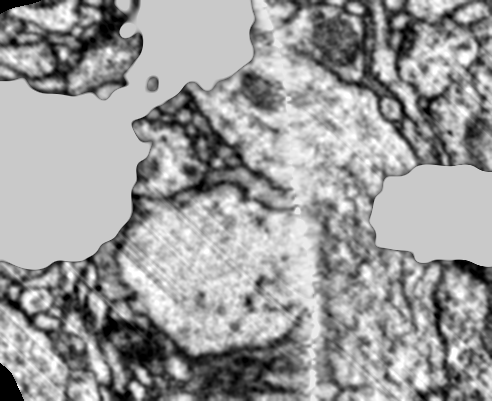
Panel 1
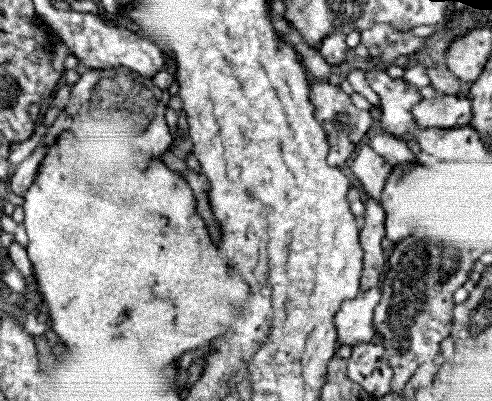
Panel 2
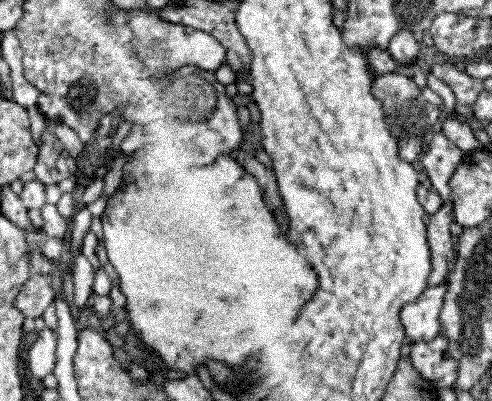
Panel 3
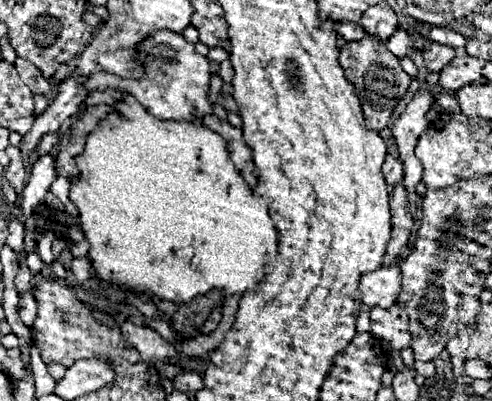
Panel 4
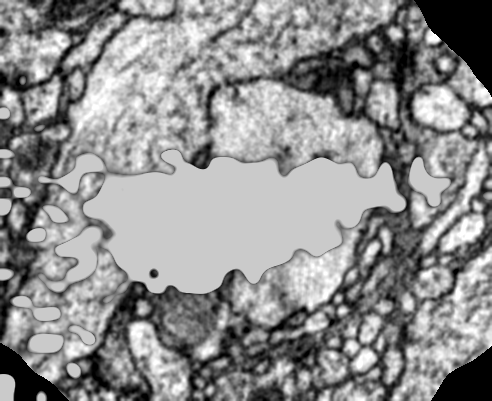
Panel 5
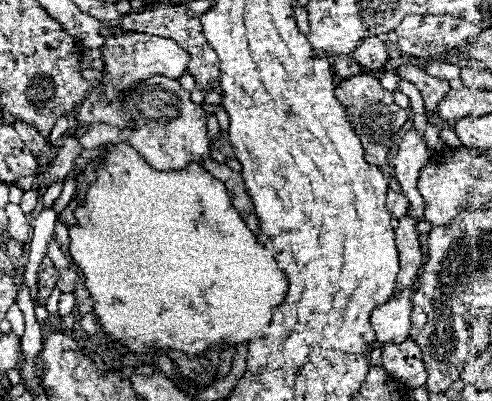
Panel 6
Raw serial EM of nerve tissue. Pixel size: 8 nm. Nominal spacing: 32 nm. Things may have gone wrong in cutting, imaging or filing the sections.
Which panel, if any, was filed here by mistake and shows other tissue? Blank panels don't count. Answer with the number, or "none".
none

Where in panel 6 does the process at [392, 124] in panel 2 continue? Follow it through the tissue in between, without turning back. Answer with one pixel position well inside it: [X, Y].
[432, 90]

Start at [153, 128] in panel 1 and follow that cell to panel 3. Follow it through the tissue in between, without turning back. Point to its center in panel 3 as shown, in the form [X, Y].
[200, 123]

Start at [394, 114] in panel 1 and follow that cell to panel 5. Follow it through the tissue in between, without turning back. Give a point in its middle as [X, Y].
[75, 78]

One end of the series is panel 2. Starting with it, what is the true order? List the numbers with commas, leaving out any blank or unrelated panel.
2, 5, 3, 6, 4, 1

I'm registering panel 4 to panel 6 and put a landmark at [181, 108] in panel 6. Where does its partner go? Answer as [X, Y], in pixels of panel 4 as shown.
[185, 59]

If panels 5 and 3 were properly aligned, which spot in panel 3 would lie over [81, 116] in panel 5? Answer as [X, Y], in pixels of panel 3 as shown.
[401, 175]

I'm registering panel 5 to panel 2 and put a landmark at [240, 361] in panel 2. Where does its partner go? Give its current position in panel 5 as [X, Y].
[266, 44]

